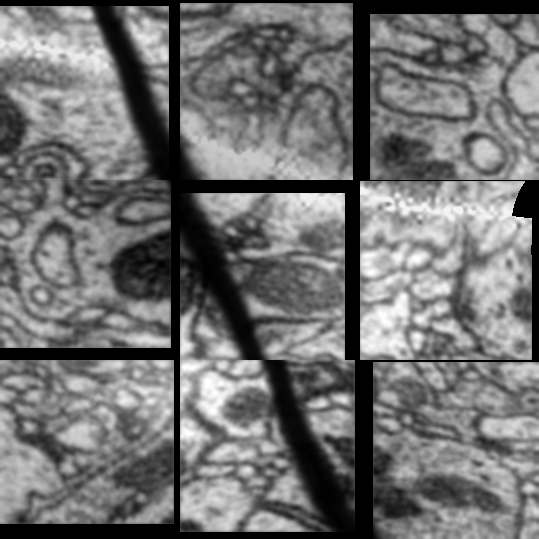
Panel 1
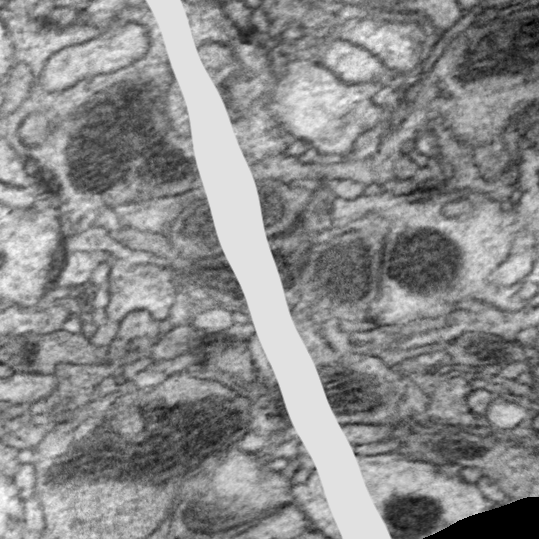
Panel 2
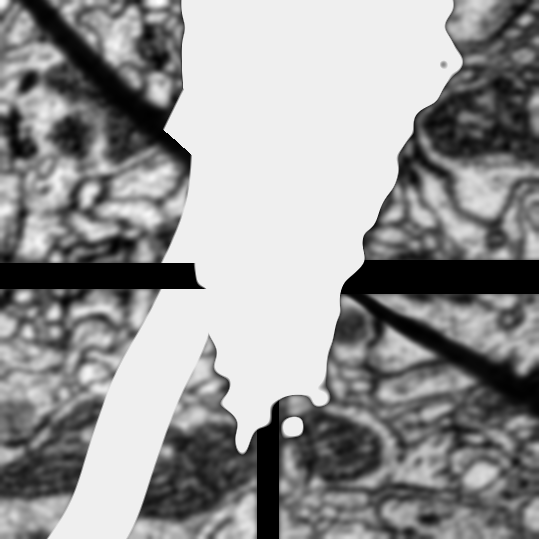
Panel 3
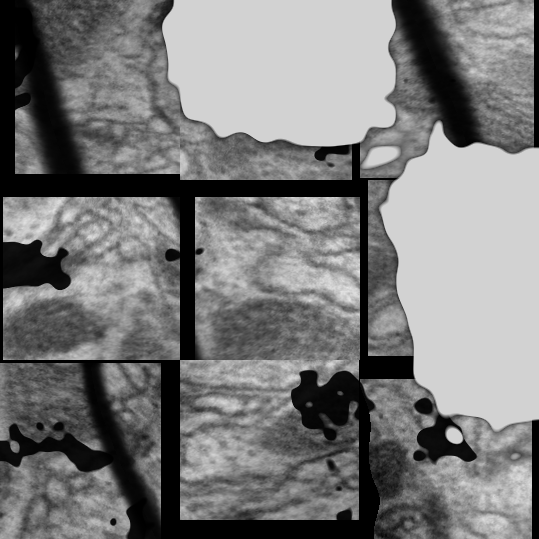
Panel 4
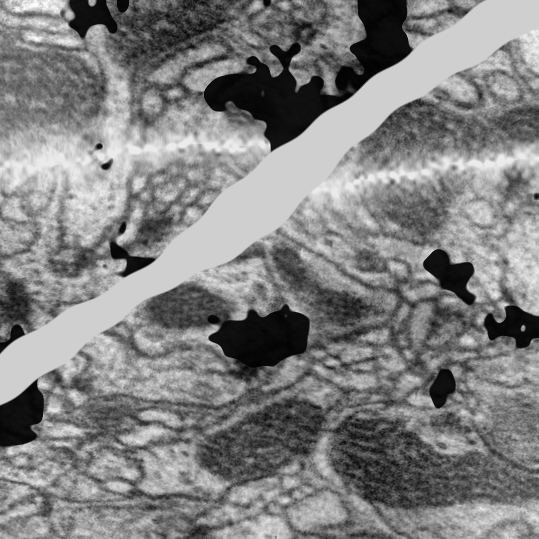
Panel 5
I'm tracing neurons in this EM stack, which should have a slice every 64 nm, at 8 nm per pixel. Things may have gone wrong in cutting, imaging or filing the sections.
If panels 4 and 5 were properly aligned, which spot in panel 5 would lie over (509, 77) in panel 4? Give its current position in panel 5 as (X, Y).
(510, 423)

